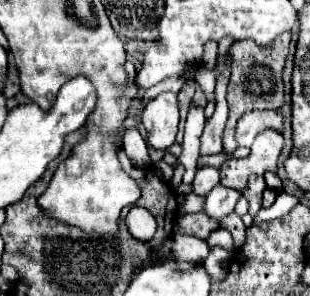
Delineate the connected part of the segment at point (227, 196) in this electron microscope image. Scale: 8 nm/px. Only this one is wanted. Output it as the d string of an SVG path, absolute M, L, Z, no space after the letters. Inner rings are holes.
M214 186L208 194L206 194L206 208L204 212L216 220L222 220L226 214L234 212L234 206L238 202L238 198L242 196L242 192L234 190L234 188L226 188L226 186Z

